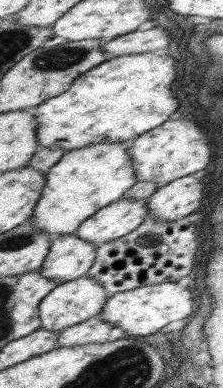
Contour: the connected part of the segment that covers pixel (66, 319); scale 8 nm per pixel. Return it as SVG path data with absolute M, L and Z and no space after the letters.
M84 275L70 282L60 283L48 294L40 304L40 317L43 328L50 331L61 332L65 328L82 324L100 315L107 306L109 292L99 280Z

